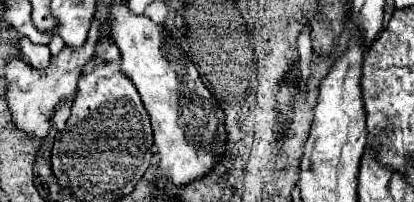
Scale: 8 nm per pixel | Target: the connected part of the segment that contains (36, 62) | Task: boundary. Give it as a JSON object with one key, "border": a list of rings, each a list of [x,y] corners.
{"border":[[[23,36],[19,42],[19,50],[25,56],[25,60],[29,60],[29,64],[33,68],[45,68],[49,64],[49,58],[51,58],[49,46],[37,46],[29,38]]]}

